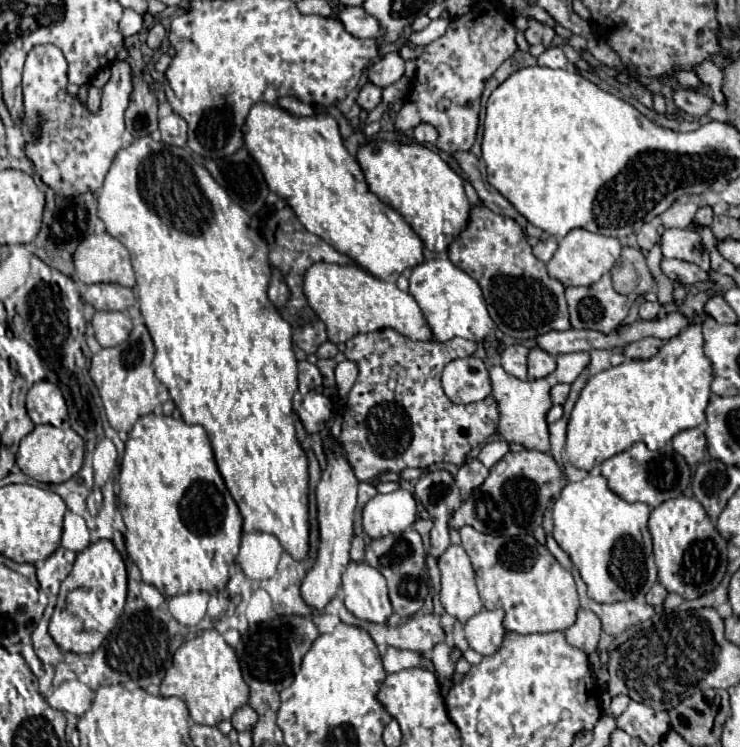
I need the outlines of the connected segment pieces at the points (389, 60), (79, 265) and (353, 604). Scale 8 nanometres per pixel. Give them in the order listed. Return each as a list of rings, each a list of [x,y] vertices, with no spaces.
[[[393,51],[369,67],[367,79],[385,89],[391,83],[399,81],[403,77],[403,71],[405,71],[405,61],[397,51]]]
[[[93,233],[81,241],[75,251],[75,275],[79,281],[91,283],[119,283],[135,285],[129,251],[121,241],[109,233]]]
[[[349,563],[343,573],[343,595],[345,607],[357,619],[381,625],[393,613],[385,577],[367,563]]]

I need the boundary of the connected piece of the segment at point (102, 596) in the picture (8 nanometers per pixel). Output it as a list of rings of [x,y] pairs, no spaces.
[[[111,541],[91,543],[77,553],[71,573],[61,583],[55,613],[49,623],[49,635],[59,649],[71,653],[93,653],[115,627],[127,599],[127,571],[119,551]]]

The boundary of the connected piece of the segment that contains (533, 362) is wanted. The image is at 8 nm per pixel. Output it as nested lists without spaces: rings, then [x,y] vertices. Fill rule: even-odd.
[[[543,349],[529,351],[529,379],[547,377],[549,373],[553,373],[555,367],[557,367],[555,357],[549,355],[547,351],[543,351]]]

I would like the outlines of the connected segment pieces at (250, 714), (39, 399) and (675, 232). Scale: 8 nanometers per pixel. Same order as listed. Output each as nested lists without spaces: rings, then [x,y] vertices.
[[[243,705],[241,709],[237,709],[231,717],[231,723],[237,731],[245,731],[245,729],[253,729],[253,725],[257,723],[257,713],[249,707],[249,705]]]
[[[51,381],[35,383],[26,396],[26,408],[33,423],[61,427],[67,419],[67,405],[59,387]]]
[[[665,229],[659,243],[663,257],[667,259],[683,259],[697,263],[699,267],[703,263],[709,265],[709,255],[701,245],[701,235],[693,229]]]

